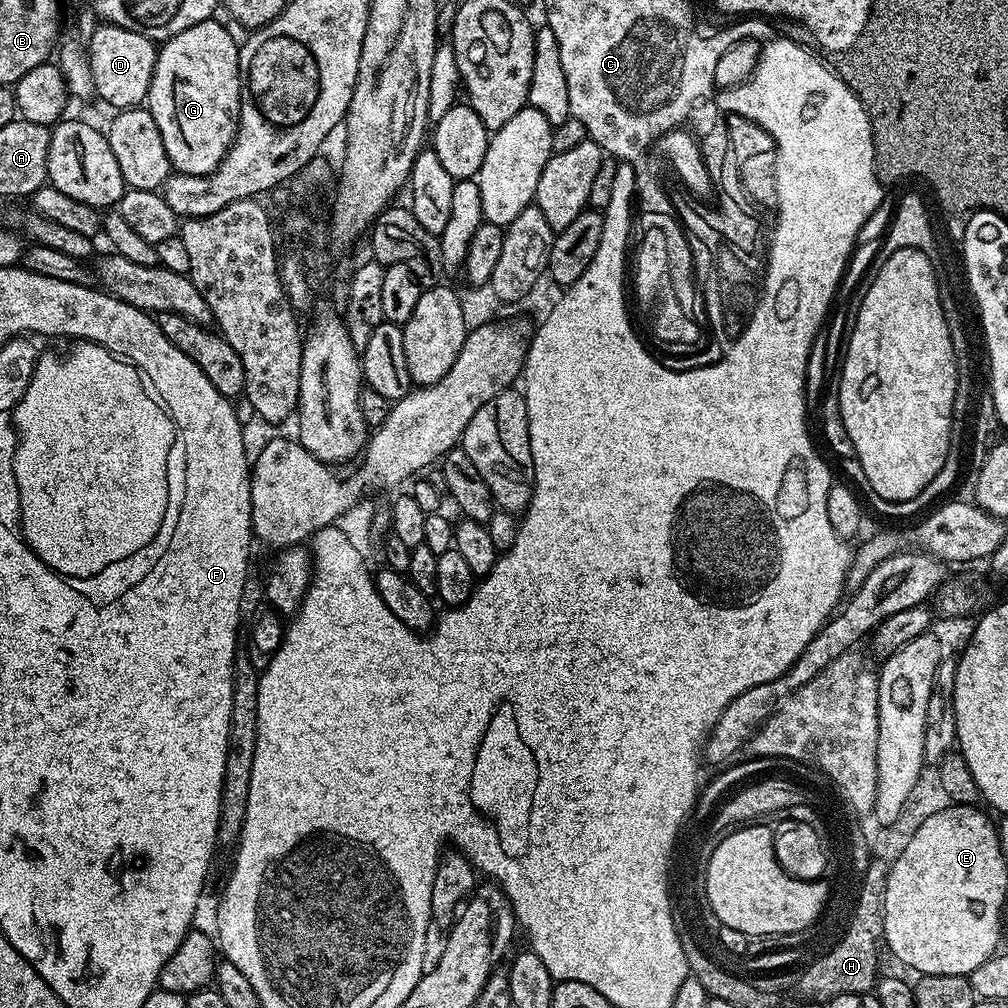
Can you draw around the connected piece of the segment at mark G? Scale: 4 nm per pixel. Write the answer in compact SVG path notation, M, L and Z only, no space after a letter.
M203 20L182 30L182 34L163 41L150 78L147 110L154 114L154 123L162 133L162 146L166 146L173 169L185 176L205 176L216 171L236 137L236 125L240 119L240 44L218 20Z

